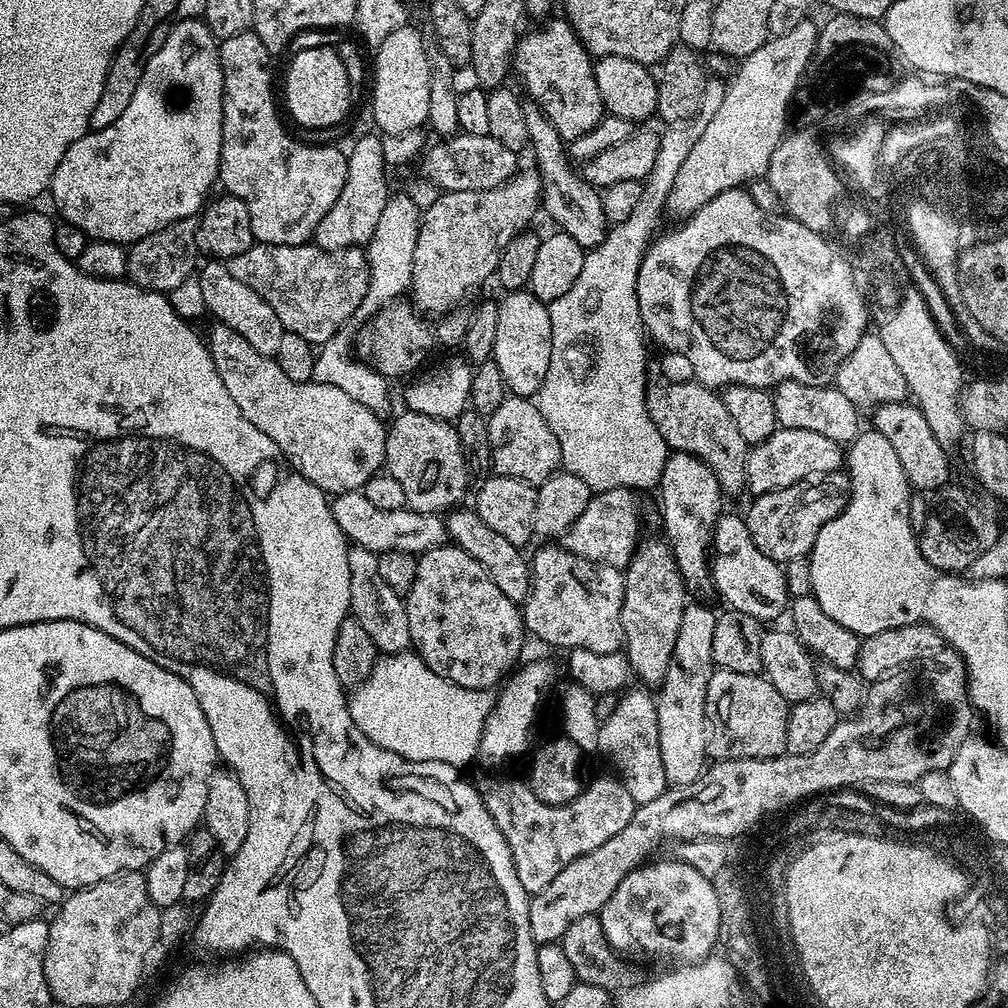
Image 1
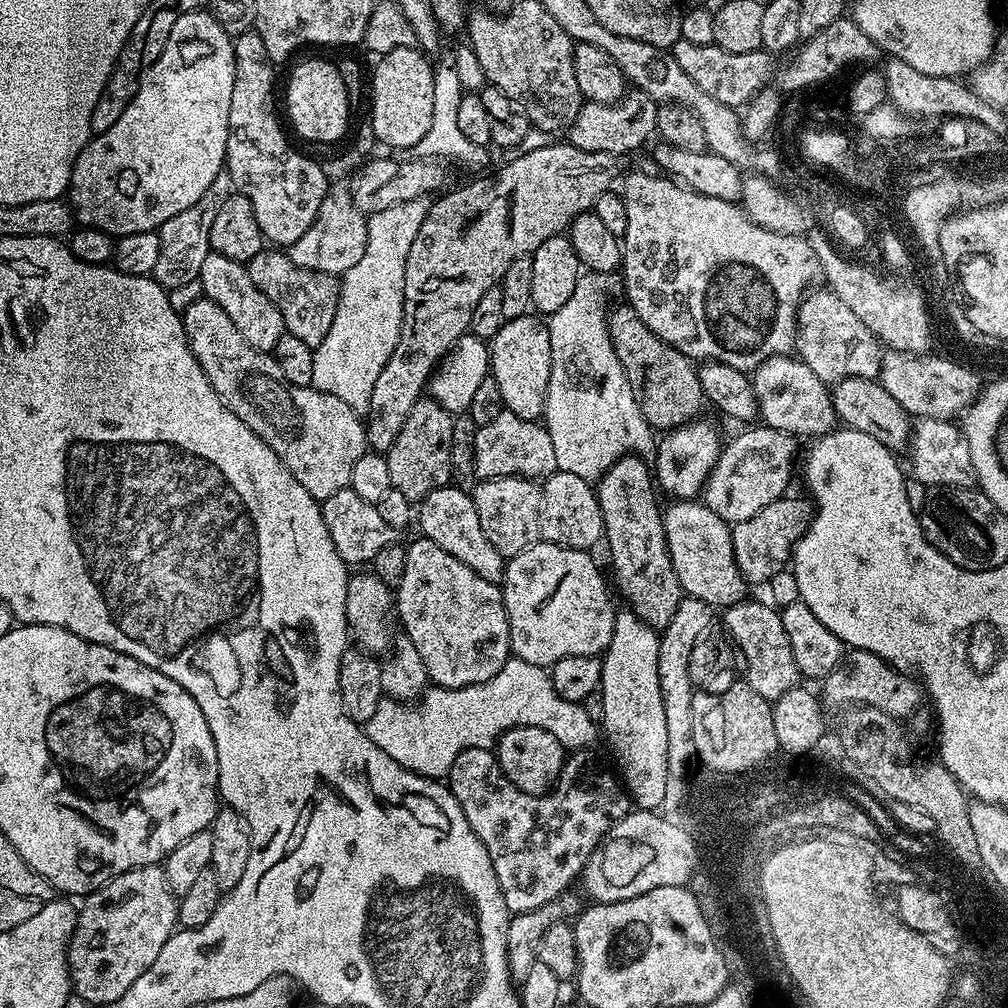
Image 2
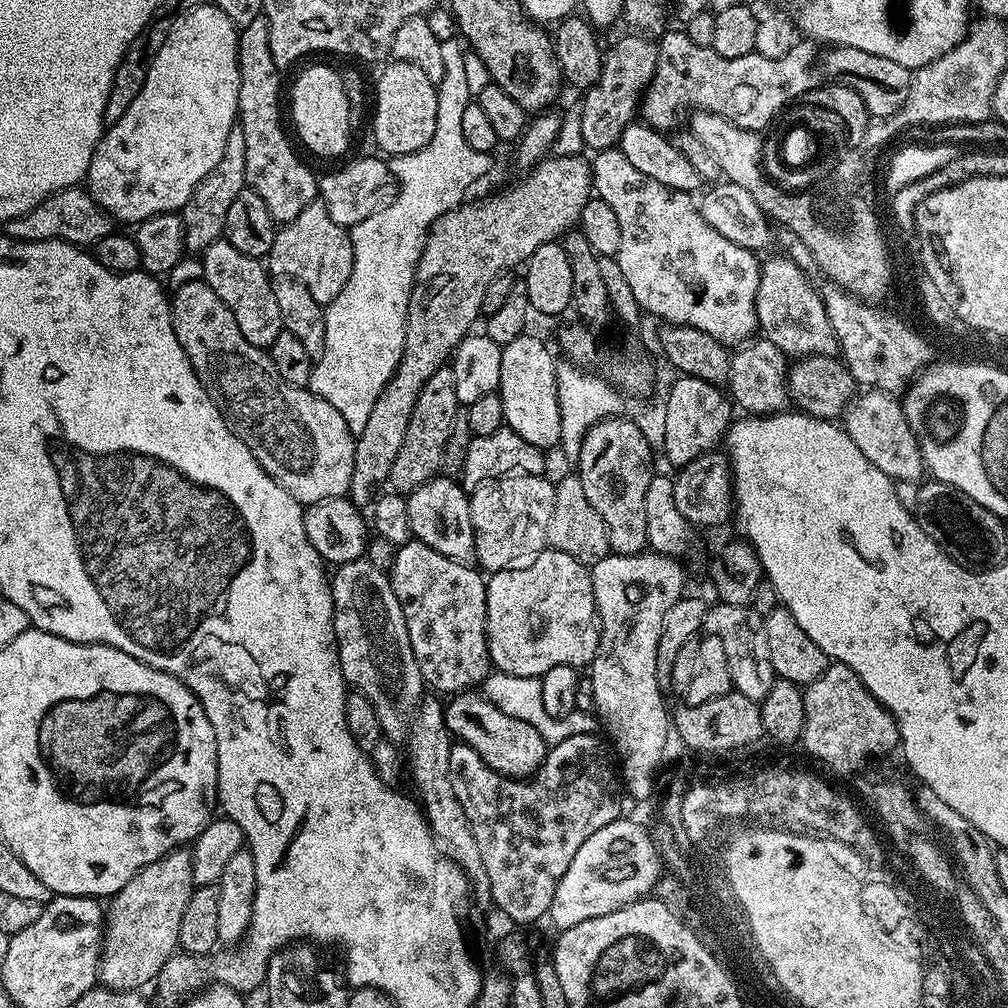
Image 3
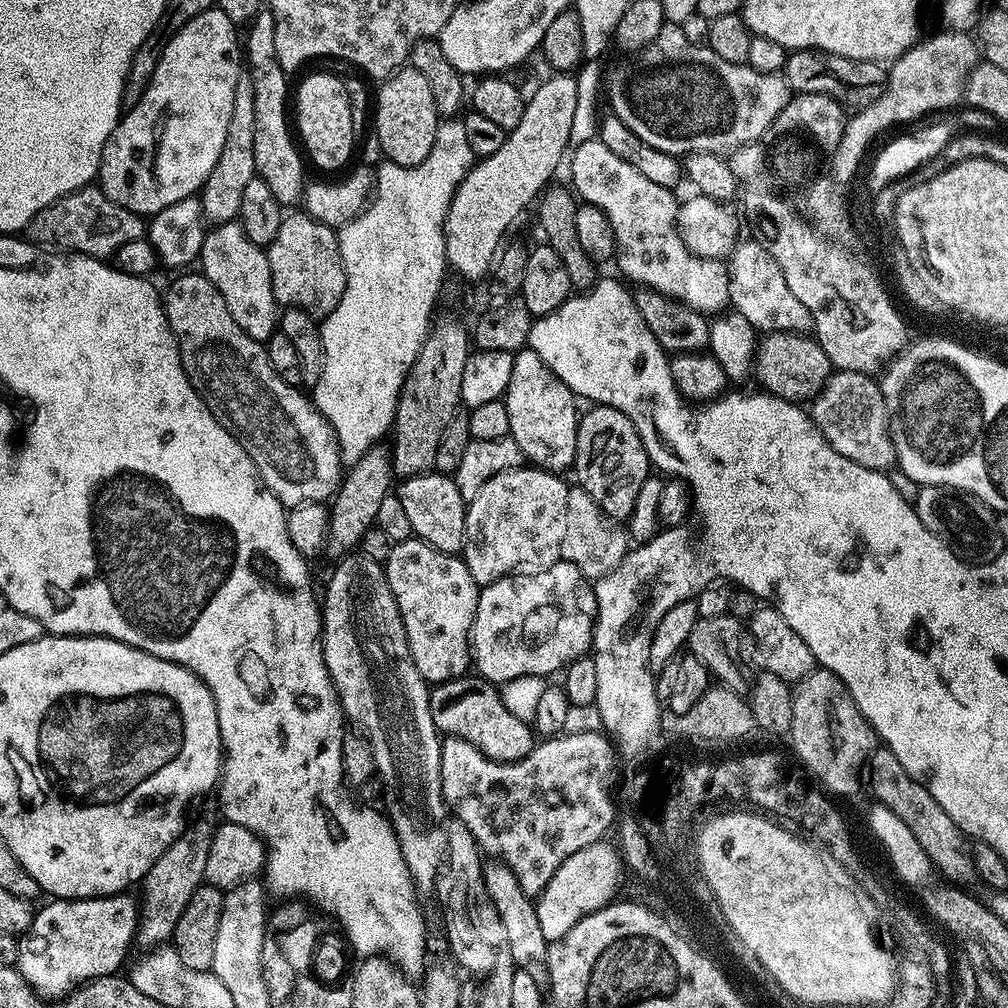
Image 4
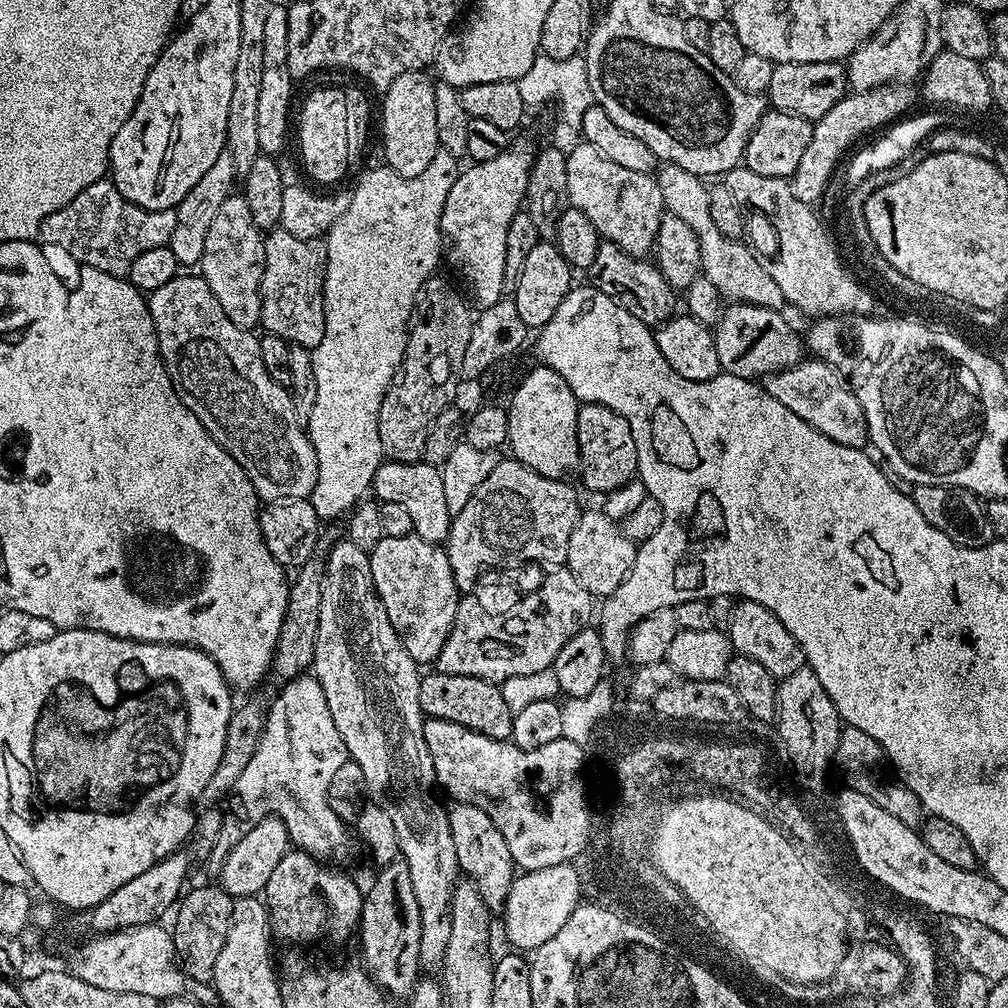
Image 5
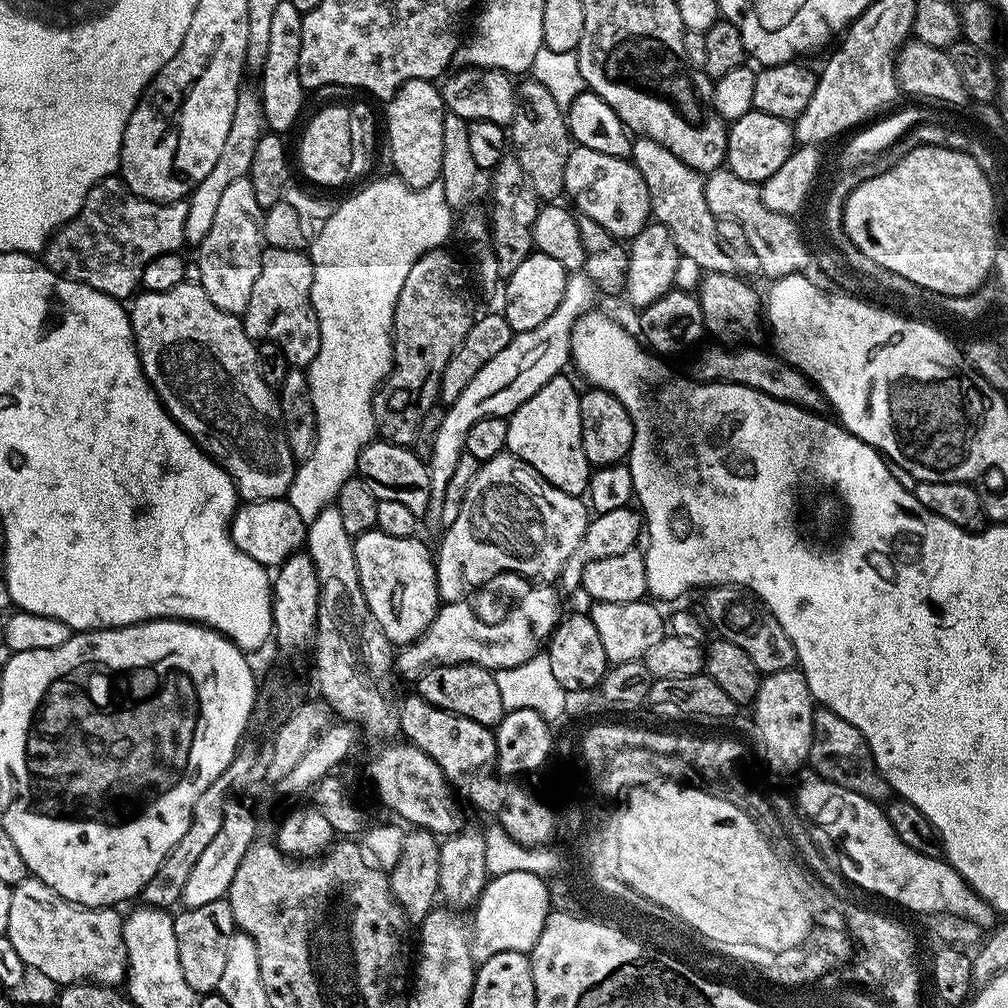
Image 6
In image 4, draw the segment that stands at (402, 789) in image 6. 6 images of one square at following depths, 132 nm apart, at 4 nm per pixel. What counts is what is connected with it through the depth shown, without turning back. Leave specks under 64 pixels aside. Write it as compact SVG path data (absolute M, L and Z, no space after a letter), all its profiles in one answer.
M496 858L489 861L483 865L486 894L490 894L490 902L494 902L494 910L498 910L498 918L502 918L502 927L506 930L506 942L510 942L512 963L519 971L530 974L534 982L542 986L547 985L550 942L542 934L533 897L527 896L522 886L518 886L518 878L514 878L514 870L510 870L510 866Z

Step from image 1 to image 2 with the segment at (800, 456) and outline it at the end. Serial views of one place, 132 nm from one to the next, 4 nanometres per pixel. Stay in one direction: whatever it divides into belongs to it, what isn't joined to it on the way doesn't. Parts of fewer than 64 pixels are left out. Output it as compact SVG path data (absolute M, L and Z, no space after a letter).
M748 426L720 449L720 457L704 483L702 503L728 524L754 518L762 506L781 499L789 491L792 463L796 460L797 437L767 426Z

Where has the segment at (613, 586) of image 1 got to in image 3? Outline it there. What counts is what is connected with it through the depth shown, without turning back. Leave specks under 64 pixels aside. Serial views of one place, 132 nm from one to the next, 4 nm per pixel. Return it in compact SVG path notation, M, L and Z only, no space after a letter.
M545 550L527 562L487 577L486 634L488 659L497 672L519 676L542 677L554 666L570 666L580 670L591 665L600 645L600 625L596 614L596 599L592 589L592 573L570 554Z

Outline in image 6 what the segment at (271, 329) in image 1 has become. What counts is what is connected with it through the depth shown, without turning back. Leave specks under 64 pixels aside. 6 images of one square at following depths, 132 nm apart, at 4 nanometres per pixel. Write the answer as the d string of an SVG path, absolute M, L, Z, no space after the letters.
M247 178L230 182L230 186L226 186L214 222L210 225L210 234L206 234L206 238L198 246L198 282L206 290L206 294L210 294L210 302L214 302L218 310L242 314L250 302L250 294L254 294L254 282L258 279L258 270L266 247L261 216L258 198L254 198L254 186Z

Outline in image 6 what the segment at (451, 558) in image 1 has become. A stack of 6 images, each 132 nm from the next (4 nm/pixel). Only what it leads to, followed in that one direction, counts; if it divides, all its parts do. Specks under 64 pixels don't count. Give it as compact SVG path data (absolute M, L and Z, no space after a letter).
M379 530L364 532L353 539L354 562L358 562L358 582L362 586L362 594L366 598L366 606L370 606L370 614L374 614L374 622L386 634L386 638L394 646L403 646L414 642L434 622L434 614L442 603L436 585L436 562L433 553L428 552L420 538L390 538L390 534L382 534Z

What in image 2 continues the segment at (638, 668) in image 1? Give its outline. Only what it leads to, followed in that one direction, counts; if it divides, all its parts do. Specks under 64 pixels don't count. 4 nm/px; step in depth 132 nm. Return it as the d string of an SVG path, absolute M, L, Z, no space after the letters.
M624 456L595 481L594 487L604 519L604 540L612 555L612 572L628 603L625 605L643 624L662 630L674 618L674 610L678 610L678 602L685 594L670 562L662 504L656 501L654 472L644 464L647 463L639 456Z

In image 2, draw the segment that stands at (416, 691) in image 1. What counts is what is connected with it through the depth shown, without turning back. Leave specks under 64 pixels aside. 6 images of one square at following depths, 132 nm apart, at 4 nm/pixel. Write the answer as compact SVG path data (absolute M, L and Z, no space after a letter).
M509 658L494 678L465 688L429 687L415 706L385 699L378 706L374 718L368 720L366 731L374 746L381 748L409 772L444 778L462 750L491 749L508 728L540 728L544 718L548 720L552 706L546 694L548 686L554 686L549 669Z

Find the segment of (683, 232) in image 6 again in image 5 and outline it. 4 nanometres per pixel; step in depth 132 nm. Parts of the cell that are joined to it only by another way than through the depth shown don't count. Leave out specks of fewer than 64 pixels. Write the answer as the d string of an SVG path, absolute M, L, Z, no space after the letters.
M665 163L655 173L658 186L662 190L665 209L671 215L682 218L696 236L700 238L700 267L702 275L710 278L714 286L718 286L721 297L741 304L753 304L754 306L766 306L777 310L785 307L786 301L778 282L774 282L772 273L767 263L763 264L750 249L740 240L731 240L724 236L714 226L714 222L708 219L709 189L704 188L705 181L699 176L682 170L682 166Z

